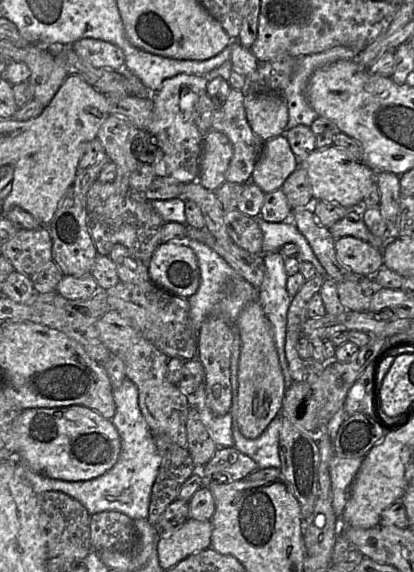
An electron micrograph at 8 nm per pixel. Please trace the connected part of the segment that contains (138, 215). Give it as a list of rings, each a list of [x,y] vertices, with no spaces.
[[[95,181],[86,198],[86,214],[89,232],[98,254],[109,256],[116,244],[127,247],[137,258],[148,265],[153,253],[161,244],[161,229],[165,221],[152,207],[150,201],[136,201],[129,195],[121,195],[113,182]]]

